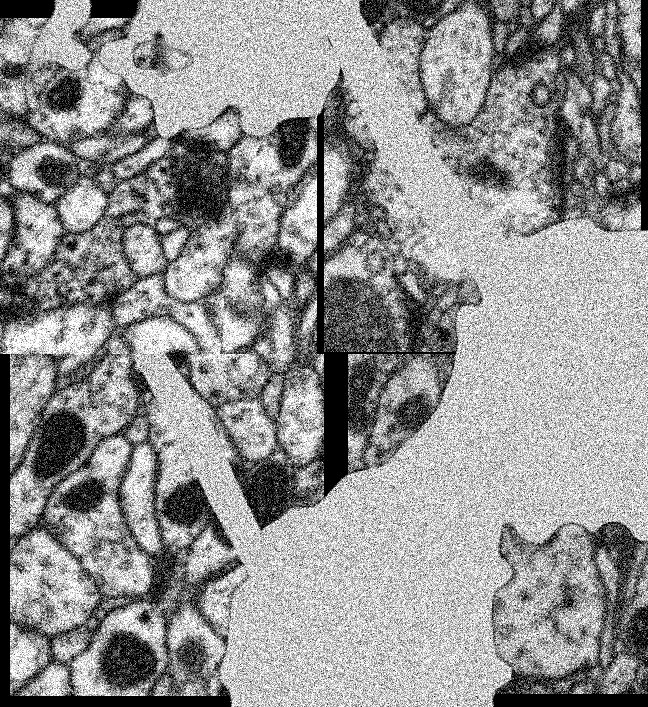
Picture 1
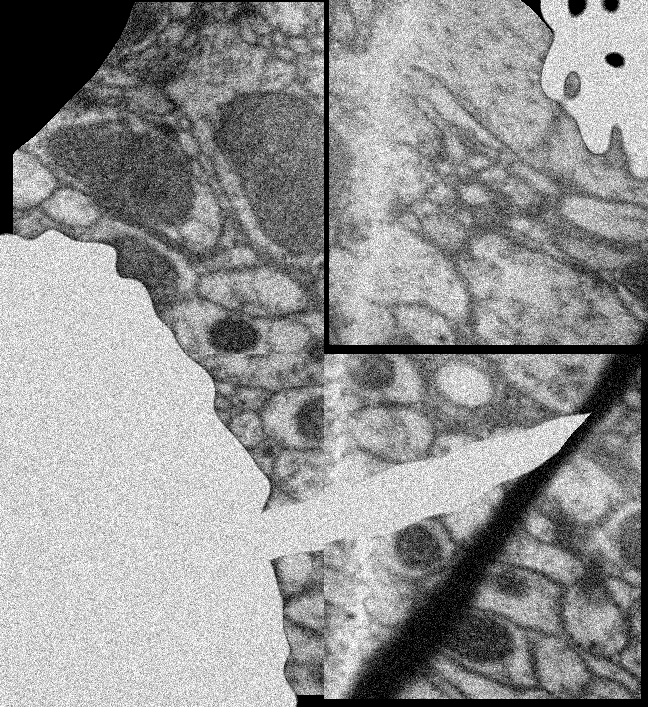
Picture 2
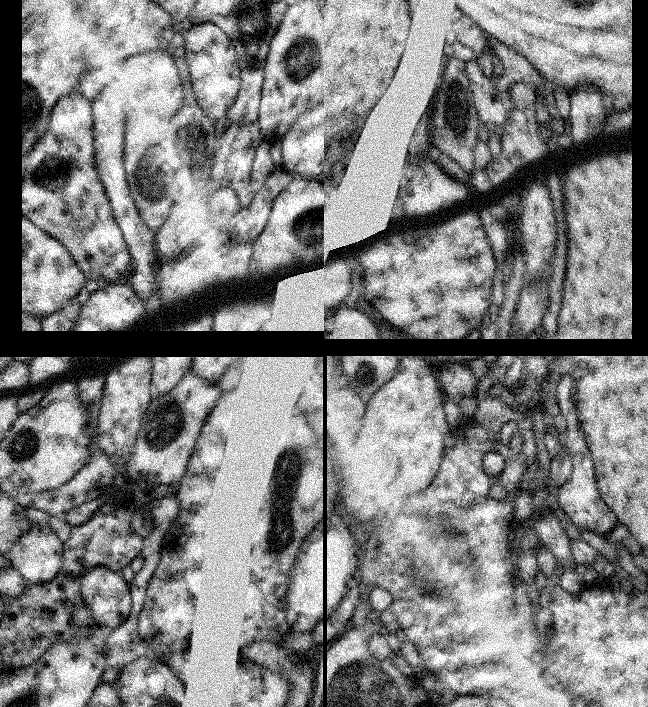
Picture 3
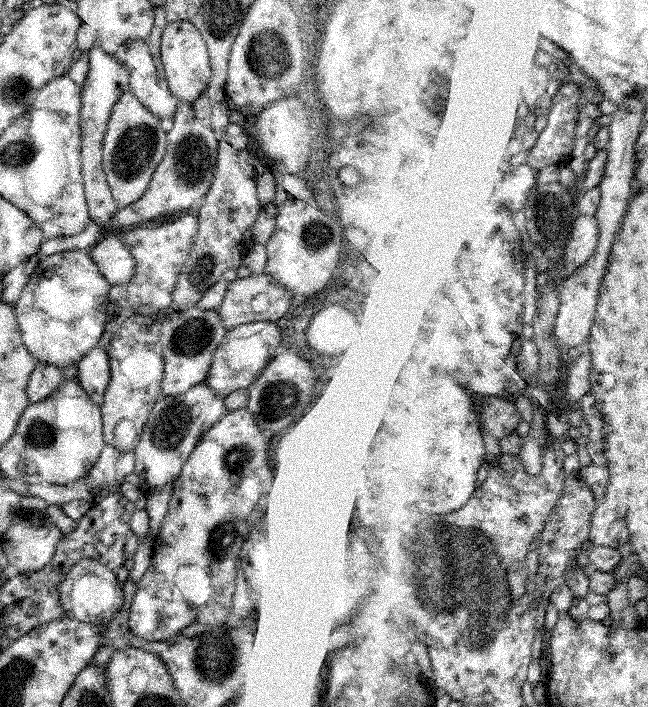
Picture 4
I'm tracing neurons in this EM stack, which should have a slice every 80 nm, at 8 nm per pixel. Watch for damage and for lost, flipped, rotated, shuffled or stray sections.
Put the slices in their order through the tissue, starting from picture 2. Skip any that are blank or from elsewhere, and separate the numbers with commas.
2, 4, 3, 1

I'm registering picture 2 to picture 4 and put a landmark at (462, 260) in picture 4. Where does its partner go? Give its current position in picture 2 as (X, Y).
(576, 338)

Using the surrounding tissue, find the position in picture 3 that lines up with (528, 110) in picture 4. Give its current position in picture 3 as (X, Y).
(479, 112)

